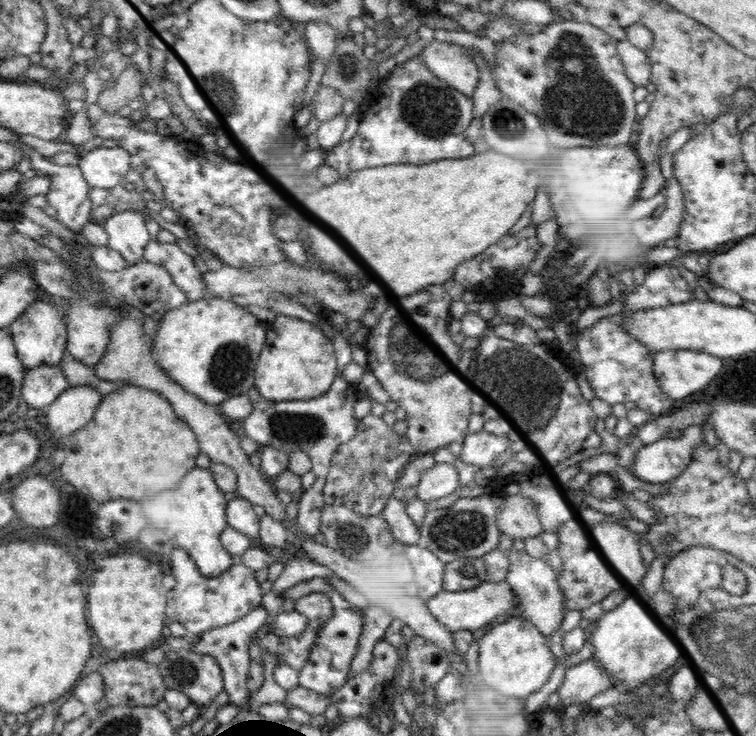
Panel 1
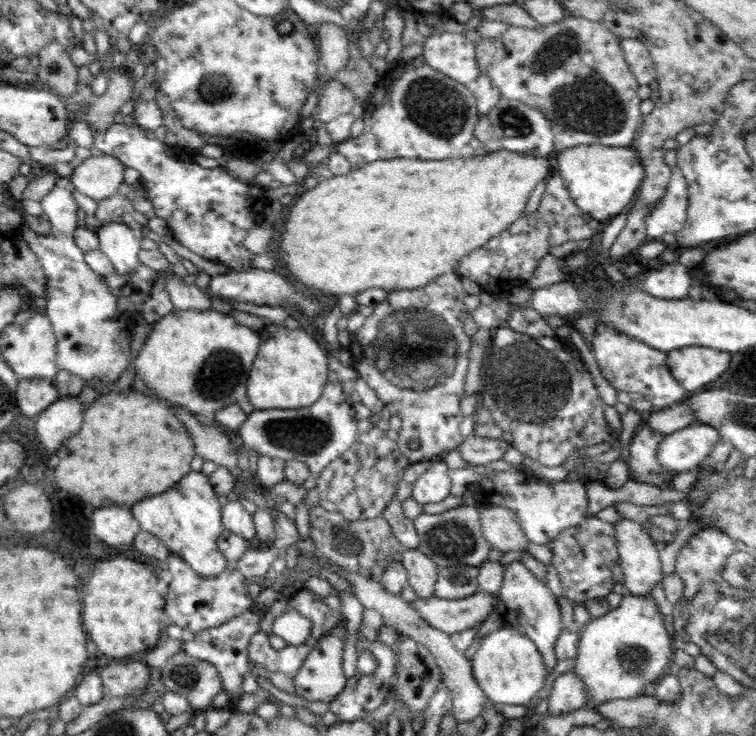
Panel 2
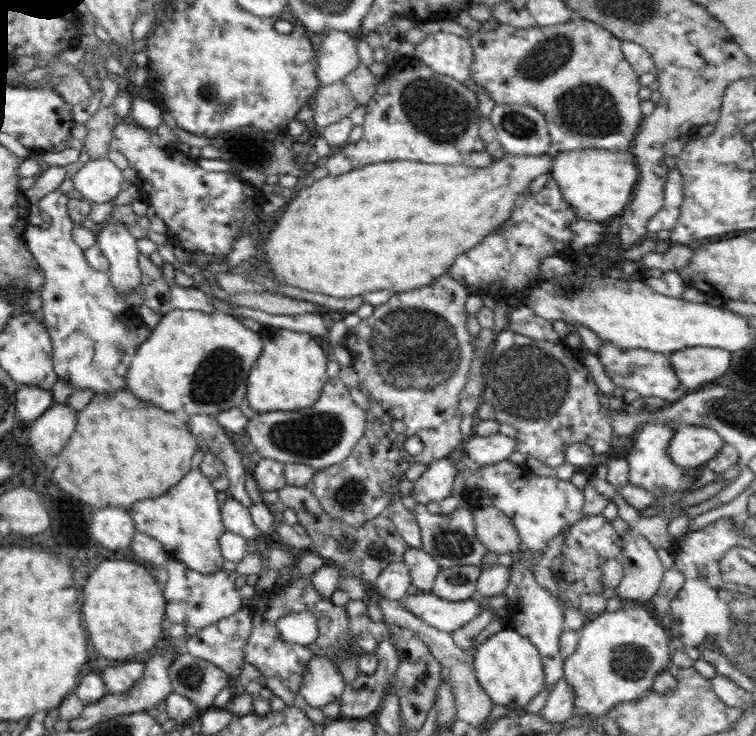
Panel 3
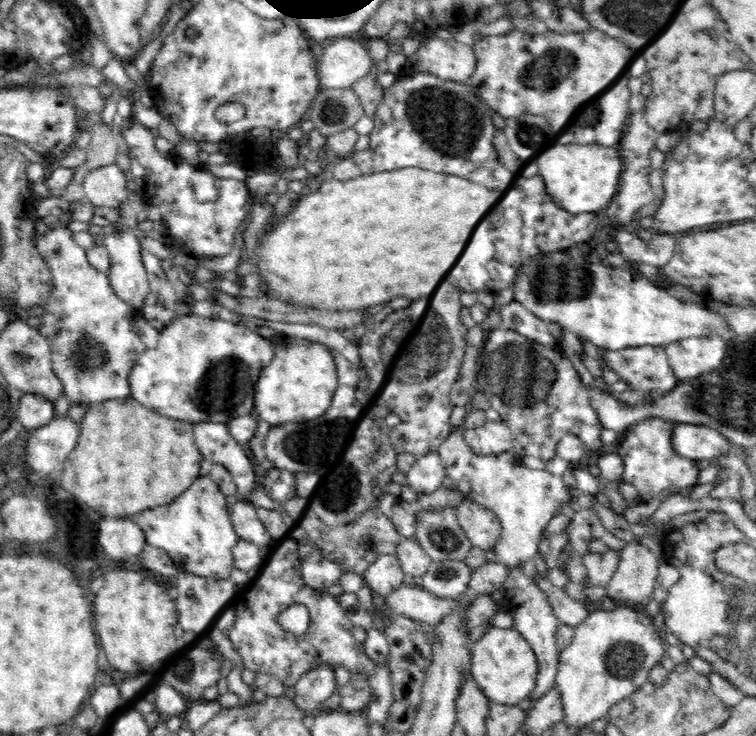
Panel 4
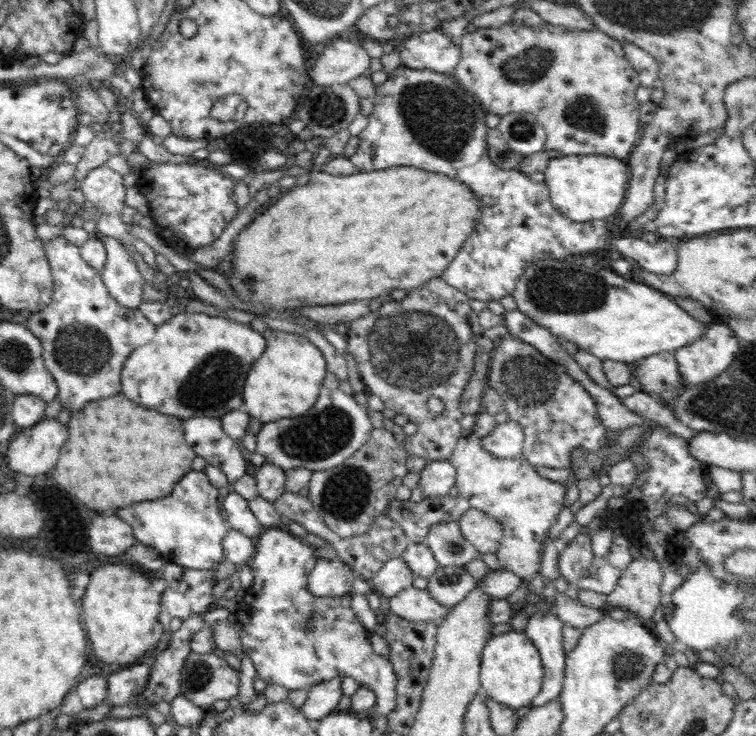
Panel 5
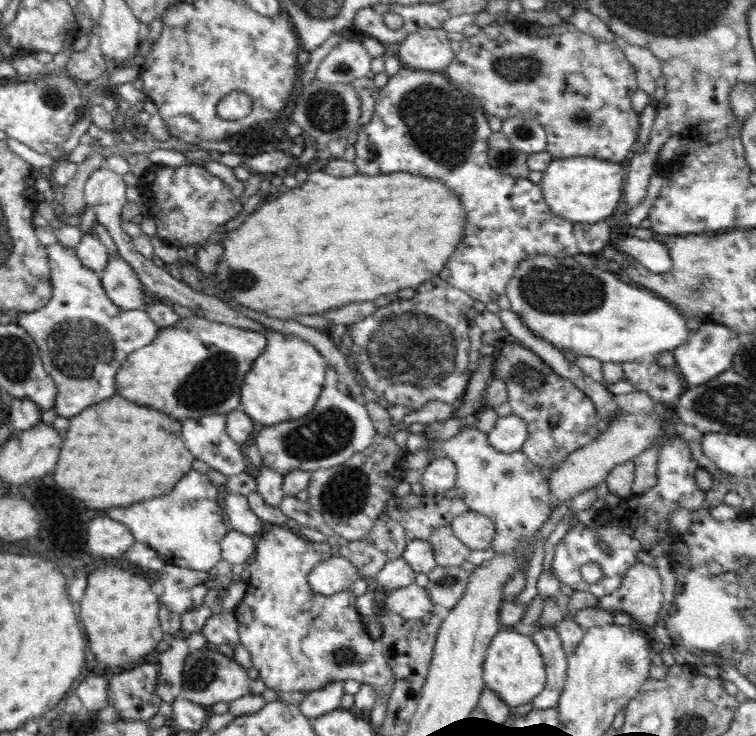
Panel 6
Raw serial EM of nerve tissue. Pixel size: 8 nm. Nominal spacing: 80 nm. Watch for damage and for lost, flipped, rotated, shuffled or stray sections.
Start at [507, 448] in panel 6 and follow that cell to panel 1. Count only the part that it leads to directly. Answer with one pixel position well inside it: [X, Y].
[479, 449]

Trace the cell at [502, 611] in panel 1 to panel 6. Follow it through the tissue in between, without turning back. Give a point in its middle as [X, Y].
[412, 602]

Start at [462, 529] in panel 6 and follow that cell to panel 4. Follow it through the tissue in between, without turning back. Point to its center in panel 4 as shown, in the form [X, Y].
[482, 528]

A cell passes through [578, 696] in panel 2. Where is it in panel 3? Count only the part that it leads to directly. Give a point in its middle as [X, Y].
[560, 707]

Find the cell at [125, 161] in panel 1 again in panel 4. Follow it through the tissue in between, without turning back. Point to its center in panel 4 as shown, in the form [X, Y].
[105, 187]

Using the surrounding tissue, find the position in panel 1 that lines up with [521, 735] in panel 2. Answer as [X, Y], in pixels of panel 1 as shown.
[528, 729]

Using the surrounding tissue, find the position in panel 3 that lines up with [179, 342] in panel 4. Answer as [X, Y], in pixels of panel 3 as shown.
[172, 337]

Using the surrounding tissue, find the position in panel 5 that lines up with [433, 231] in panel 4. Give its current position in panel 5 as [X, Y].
[425, 225]

